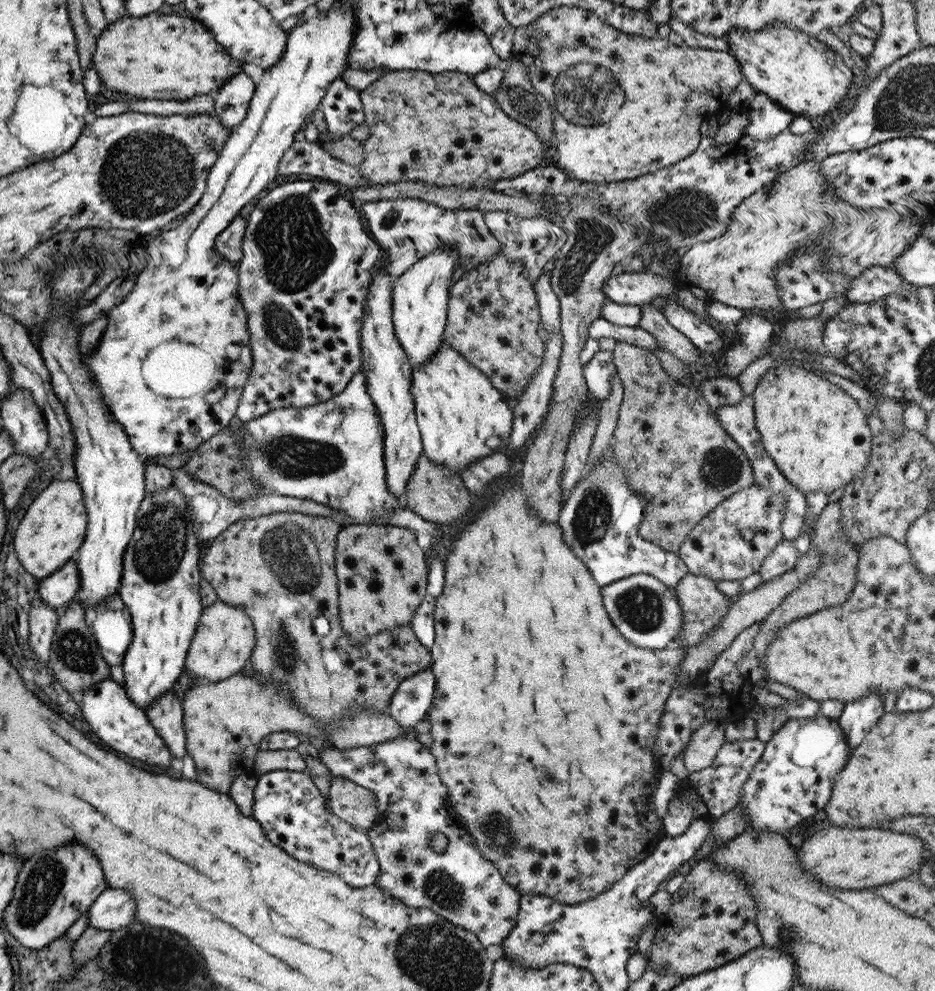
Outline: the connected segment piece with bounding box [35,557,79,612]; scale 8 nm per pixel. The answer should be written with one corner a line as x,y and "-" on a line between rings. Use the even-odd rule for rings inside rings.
72,557
59,570
38,580
35,593
43,604
47,604
57,612
65,606
65,602
69,602
77,594
77,589
79,589
79,572
77,563

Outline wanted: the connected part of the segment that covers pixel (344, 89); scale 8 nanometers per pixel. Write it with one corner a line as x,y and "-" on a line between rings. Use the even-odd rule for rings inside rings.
335,79
325,90
319,106
323,112
327,134
324,141
349,134
355,125
364,122
364,112
359,91
341,79

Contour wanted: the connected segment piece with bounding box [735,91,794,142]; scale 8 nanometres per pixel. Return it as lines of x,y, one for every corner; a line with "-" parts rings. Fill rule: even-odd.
755,91
753,99
747,105
737,105
737,112
747,114
747,125
743,127
742,136
755,140
767,140
771,136
777,136
779,132
788,128
794,115
780,107
769,97

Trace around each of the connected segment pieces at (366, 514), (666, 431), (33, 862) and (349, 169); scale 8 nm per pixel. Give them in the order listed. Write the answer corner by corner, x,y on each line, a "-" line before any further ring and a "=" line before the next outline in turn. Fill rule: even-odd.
355,372
347,386
321,403
300,409
293,407
271,410
260,418
243,421
238,431
242,442
243,463
258,482
262,492
327,505
349,517
349,524
377,524
375,517
387,511
403,509
404,499
387,492
383,464
383,428
375,405
367,395
365,373
=
616,341
612,354
613,364
615,364
616,373
621,381
623,394
618,409
619,416
617,425
615,426
612,441
608,449
610,449
611,454
615,456
615,462
619,464
620,468
623,468
622,482
626,485
626,488
631,493
639,494
644,500
643,520
639,525
638,535
643,540
652,542
659,548
662,548
663,551
676,554
679,545
681,545
683,539
687,537
687,533
690,532
707,512
711,512
711,510
713,510
719,502
723,502
727,496
731,496
733,493
737,493
739,490
744,490
753,485
751,466
745,454
739,449
739,446
737,446
734,440
729,437
729,434
722,429
719,420
716,418
716,414
709,409
710,406
705,402
705,399
701,397
700,391
695,390
693,392
690,387
675,383
669,375
665,374
653,352
649,352
647,349
640,349
629,343
=
77,844
59,846
51,852
39,852
23,862
15,878
12,900
2,913
4,928
23,948
41,950
66,933
68,928
89,908
105,889
103,874
93,854
-
63,874
63,886
61,886
=
293,141
279,159
277,174
309,174
327,180
341,189
367,187
369,182
359,176
357,167
345,164
325,151
319,142

